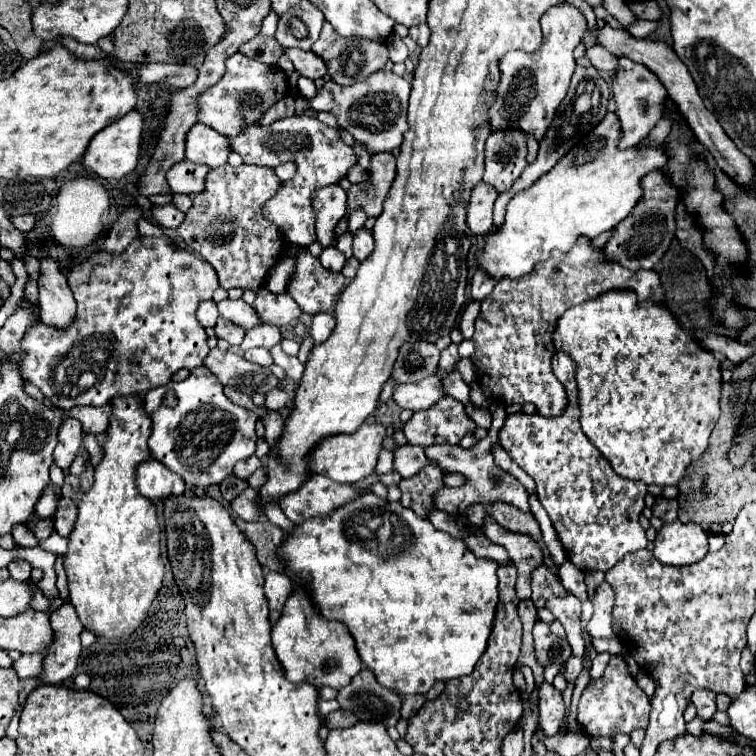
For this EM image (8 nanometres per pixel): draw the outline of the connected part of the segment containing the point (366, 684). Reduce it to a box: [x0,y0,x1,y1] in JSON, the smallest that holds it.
[337,668,401,726]

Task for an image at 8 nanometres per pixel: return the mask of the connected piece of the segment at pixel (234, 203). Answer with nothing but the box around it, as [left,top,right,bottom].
[175,164,283,290]

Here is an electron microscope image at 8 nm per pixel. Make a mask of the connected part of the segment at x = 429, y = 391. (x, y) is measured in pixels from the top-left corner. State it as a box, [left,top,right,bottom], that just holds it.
[393,374,445,410]

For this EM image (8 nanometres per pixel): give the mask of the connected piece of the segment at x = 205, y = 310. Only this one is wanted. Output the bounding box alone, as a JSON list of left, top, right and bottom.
[197,300,219,328]

